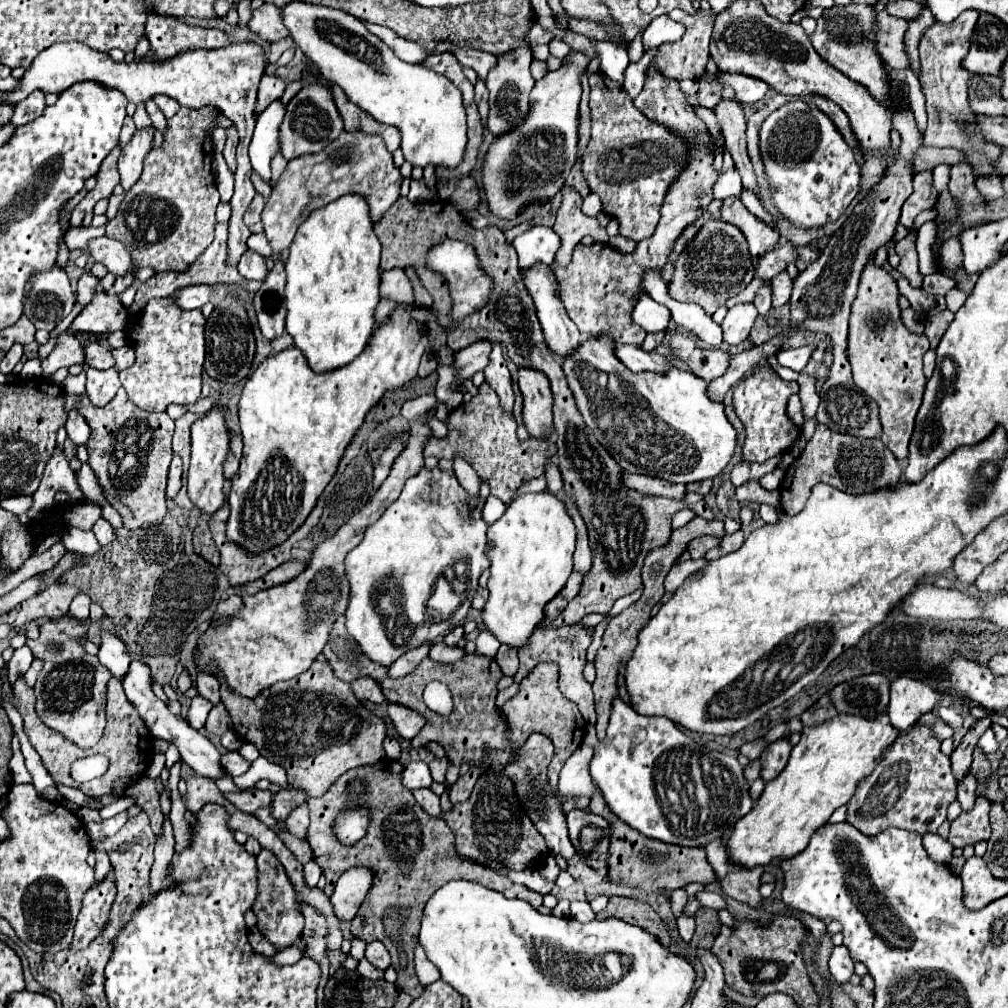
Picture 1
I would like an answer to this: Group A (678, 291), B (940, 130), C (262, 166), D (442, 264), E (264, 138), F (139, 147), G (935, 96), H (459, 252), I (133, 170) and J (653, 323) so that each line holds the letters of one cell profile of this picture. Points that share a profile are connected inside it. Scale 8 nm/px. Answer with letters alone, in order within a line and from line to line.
A
B G
C E
D H
F I
J

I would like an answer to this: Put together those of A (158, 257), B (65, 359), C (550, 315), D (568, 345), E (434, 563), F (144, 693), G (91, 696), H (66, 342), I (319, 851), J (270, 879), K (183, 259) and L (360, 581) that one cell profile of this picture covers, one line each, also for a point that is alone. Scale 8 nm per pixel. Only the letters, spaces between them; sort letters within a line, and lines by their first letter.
A K
B H
C D
E L
F
G
I
J

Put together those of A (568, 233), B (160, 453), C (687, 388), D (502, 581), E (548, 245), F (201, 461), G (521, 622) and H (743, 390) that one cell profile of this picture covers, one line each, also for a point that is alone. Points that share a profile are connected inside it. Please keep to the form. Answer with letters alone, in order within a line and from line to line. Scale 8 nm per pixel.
A
B
C
D G
E
F
H

